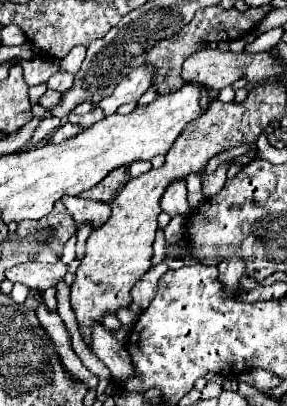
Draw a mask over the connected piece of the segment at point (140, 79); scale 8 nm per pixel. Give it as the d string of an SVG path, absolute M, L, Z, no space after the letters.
M143 64L135 70L131 70L129 76L125 76L123 82L115 88L115 92L109 98L101 100L99 106L105 110L105 114L113 114L121 104L137 102L147 92L147 88L151 86L153 76L155 76L153 64Z

